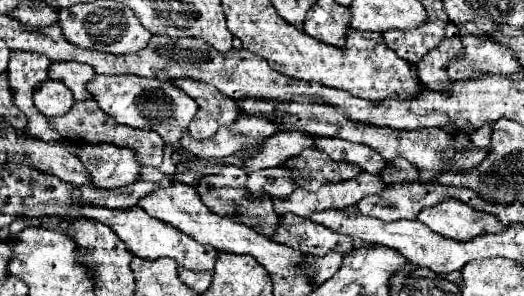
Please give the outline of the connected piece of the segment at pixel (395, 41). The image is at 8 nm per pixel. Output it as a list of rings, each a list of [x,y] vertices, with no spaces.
[[[447,20],[431,22],[429,26],[417,30],[389,30],[383,34],[383,40],[389,48],[393,48],[403,60],[417,64],[439,40],[443,40],[447,28]]]

